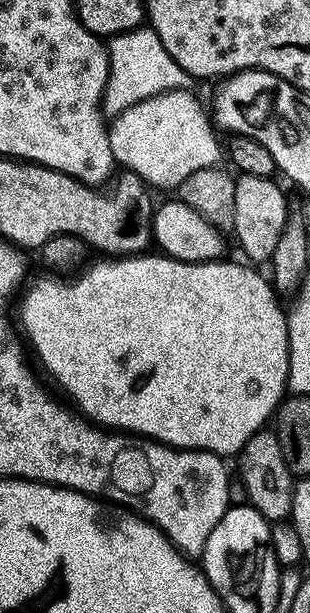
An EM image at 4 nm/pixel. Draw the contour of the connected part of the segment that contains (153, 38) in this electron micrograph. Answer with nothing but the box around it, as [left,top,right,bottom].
[103,26,193,117]

